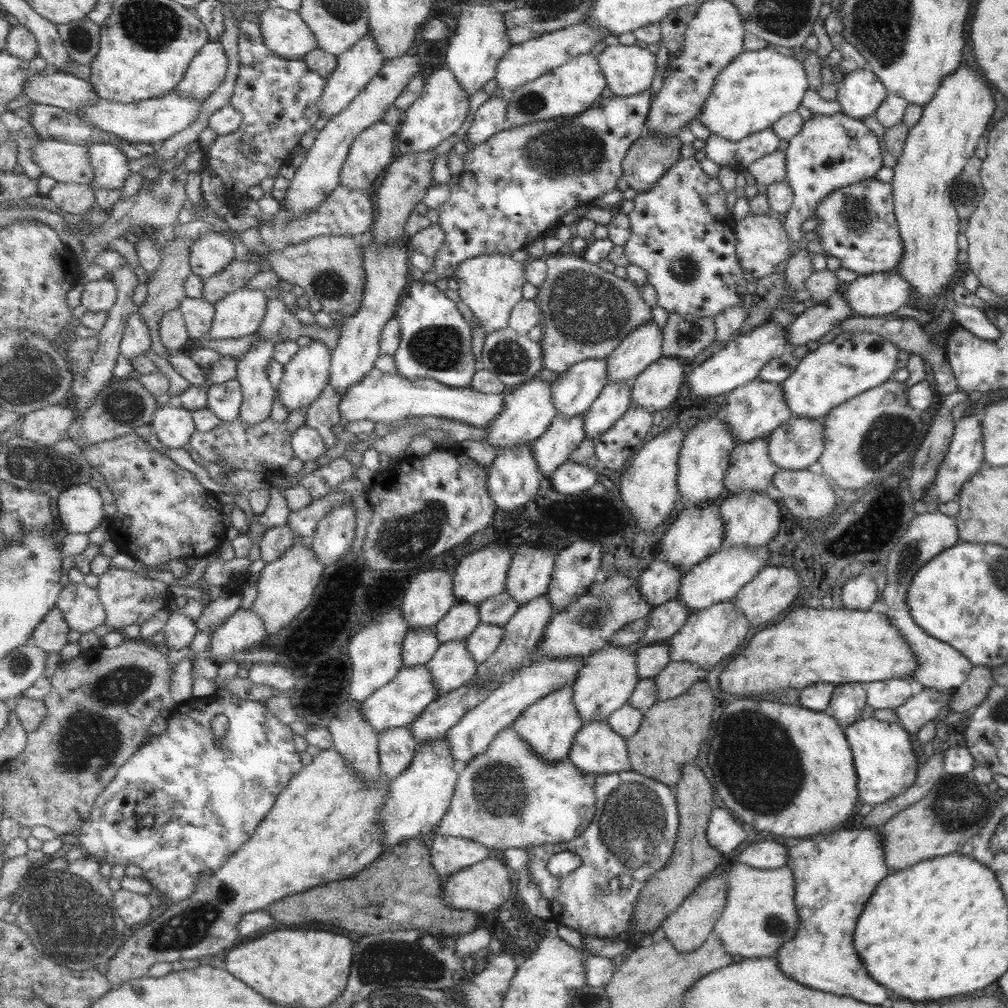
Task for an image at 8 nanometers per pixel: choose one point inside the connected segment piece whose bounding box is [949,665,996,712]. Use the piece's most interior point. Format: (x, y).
(979, 682)

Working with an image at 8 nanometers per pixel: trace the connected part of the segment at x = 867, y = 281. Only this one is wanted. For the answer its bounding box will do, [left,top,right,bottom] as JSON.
[846,271,913,317]

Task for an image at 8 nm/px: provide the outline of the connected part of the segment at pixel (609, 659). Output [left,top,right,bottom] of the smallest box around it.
[574,644,644,725]

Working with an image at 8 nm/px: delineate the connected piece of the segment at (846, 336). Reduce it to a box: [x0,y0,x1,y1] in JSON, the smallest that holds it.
[781,333,899,423]

